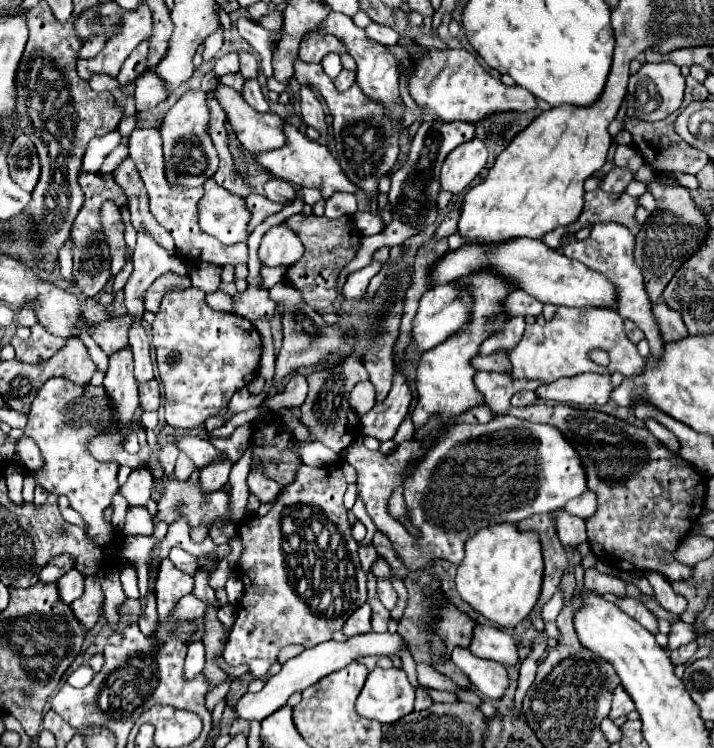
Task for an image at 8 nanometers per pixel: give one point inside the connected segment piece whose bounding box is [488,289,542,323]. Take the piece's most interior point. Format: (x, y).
(517, 302)

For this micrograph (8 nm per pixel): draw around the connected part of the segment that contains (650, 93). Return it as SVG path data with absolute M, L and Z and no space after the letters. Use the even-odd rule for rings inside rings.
M644 63L638 73L630 75L626 103L636 107L636 111L644 111L644 121L660 121L672 111L676 111L684 97L684 77L680 75L680 67L672 63Z

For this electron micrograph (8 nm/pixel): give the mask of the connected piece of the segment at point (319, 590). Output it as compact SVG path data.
M298 465L294 481L282 491L278 503L264 517L248 515L238 523L244 549L236 561L236 569L244 583L244 597L238 605L236 623L222 655L230 667L248 663L250 673L262 679L282 647L292 643L314 647L322 641L330 641L332 633L342 629L346 619L366 601L366 573L360 567L358 543L352 537L352 525L342 503L344 491L344 473L338 467L314 469Z

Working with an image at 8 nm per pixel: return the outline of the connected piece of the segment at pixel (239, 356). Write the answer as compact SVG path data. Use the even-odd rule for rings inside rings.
M188 287L184 291L168 293L162 299L162 307L156 313L156 319L152 323L152 345L156 347L160 381L164 385L166 423L176 429L198 431L208 417L218 415L228 405L230 397L238 389L242 389L250 381L254 381L254 377L258 375L258 369L260 369L262 337L260 337L258 329L244 317L210 309L206 305L204 291L198 287Z

